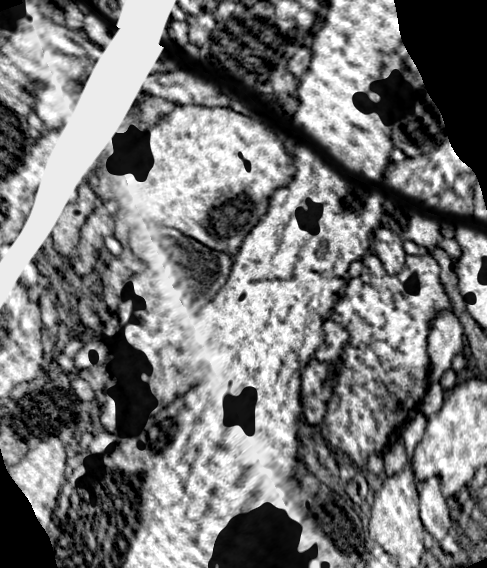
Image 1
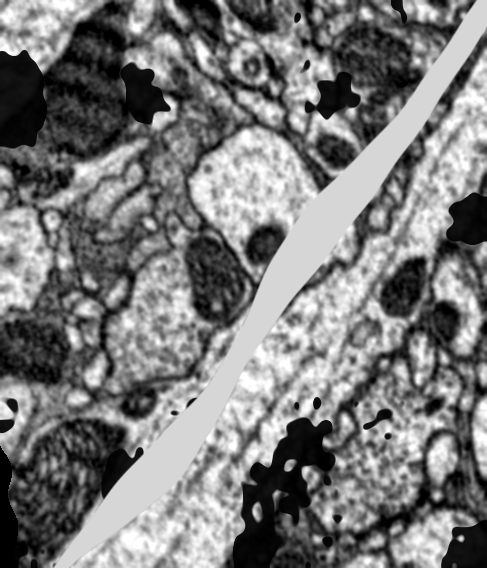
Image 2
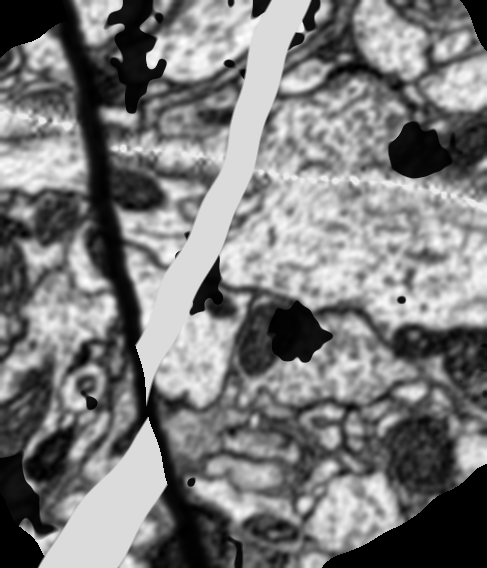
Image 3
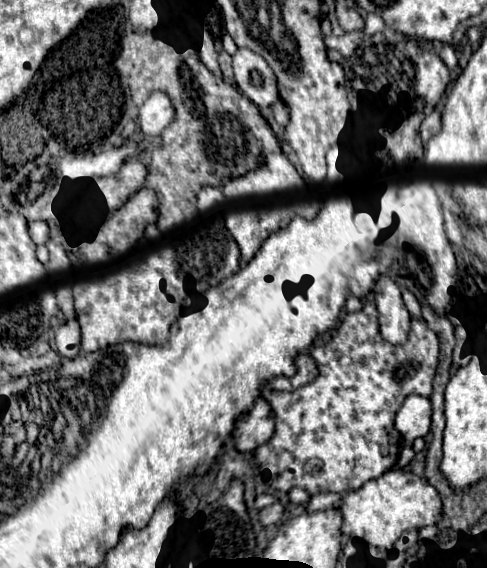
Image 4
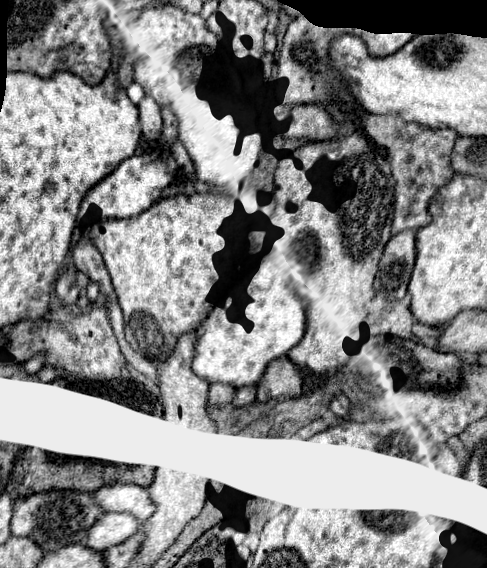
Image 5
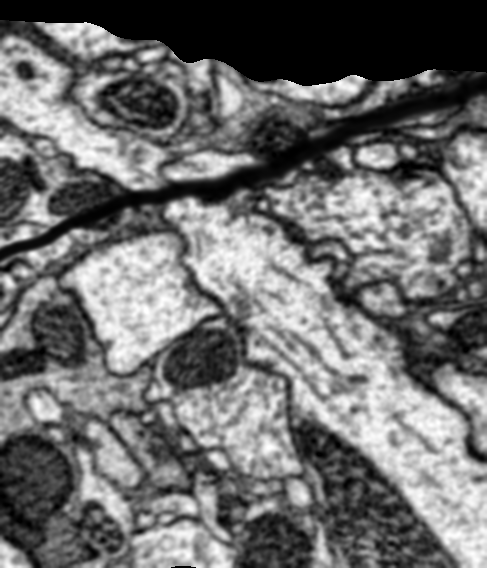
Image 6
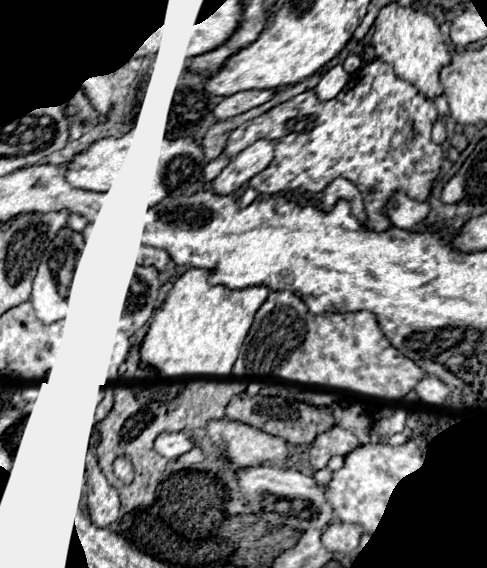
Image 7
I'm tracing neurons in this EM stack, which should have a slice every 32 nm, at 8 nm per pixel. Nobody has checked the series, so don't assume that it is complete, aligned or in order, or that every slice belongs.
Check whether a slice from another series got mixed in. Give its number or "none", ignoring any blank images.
5

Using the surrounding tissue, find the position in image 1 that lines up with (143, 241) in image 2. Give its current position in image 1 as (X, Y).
(114, 267)

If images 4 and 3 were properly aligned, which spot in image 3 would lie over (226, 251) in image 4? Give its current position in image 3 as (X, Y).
(261, 310)

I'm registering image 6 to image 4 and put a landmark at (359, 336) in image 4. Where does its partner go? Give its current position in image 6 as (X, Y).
(294, 200)

